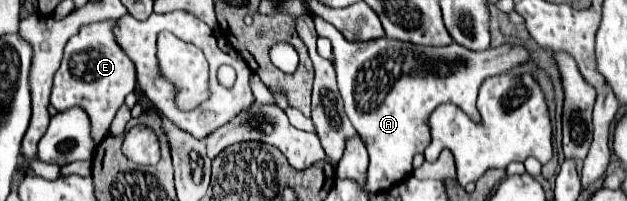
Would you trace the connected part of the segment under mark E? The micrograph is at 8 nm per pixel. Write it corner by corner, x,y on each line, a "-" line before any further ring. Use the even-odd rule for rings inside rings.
118,19
88,23
68,39
62,65
54,75
54,87
50,95
50,103
56,107
56,111
66,111
70,107
80,107
86,111
90,119
92,141
96,145
100,145
102,139
109,134
114,115
124,103
124,97
134,91
134,63
128,59
126,51
114,37
116,23

